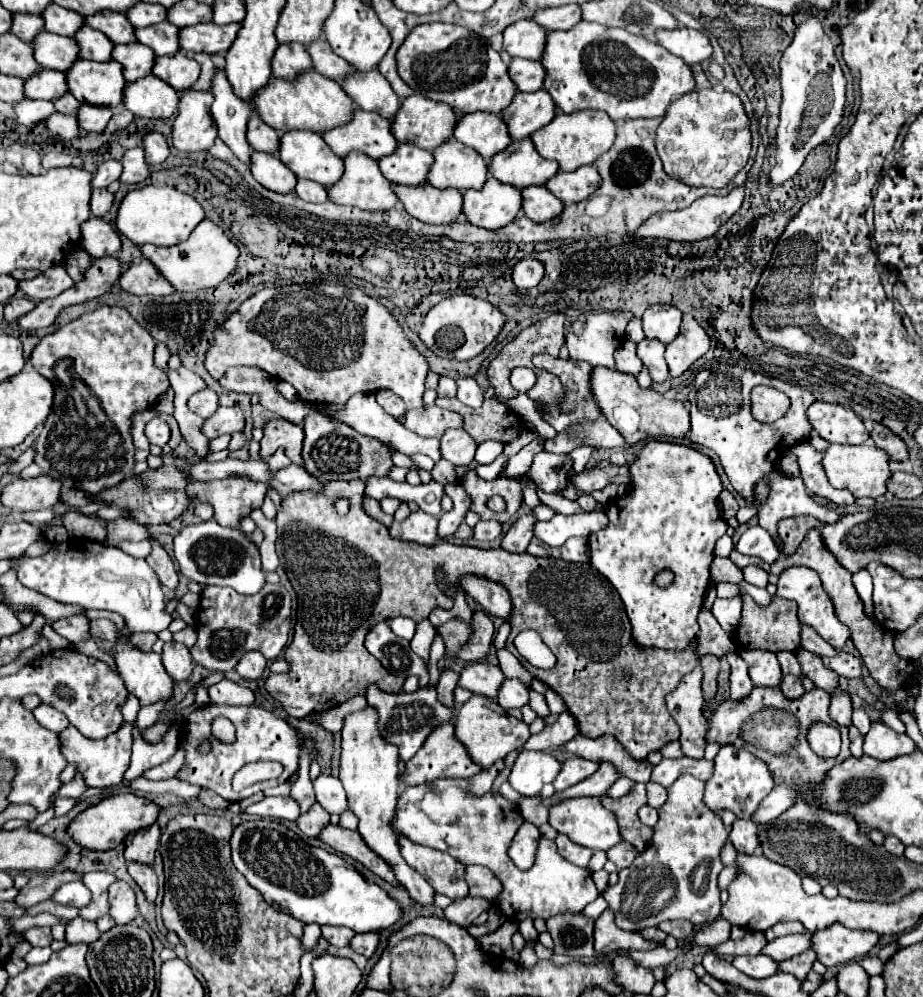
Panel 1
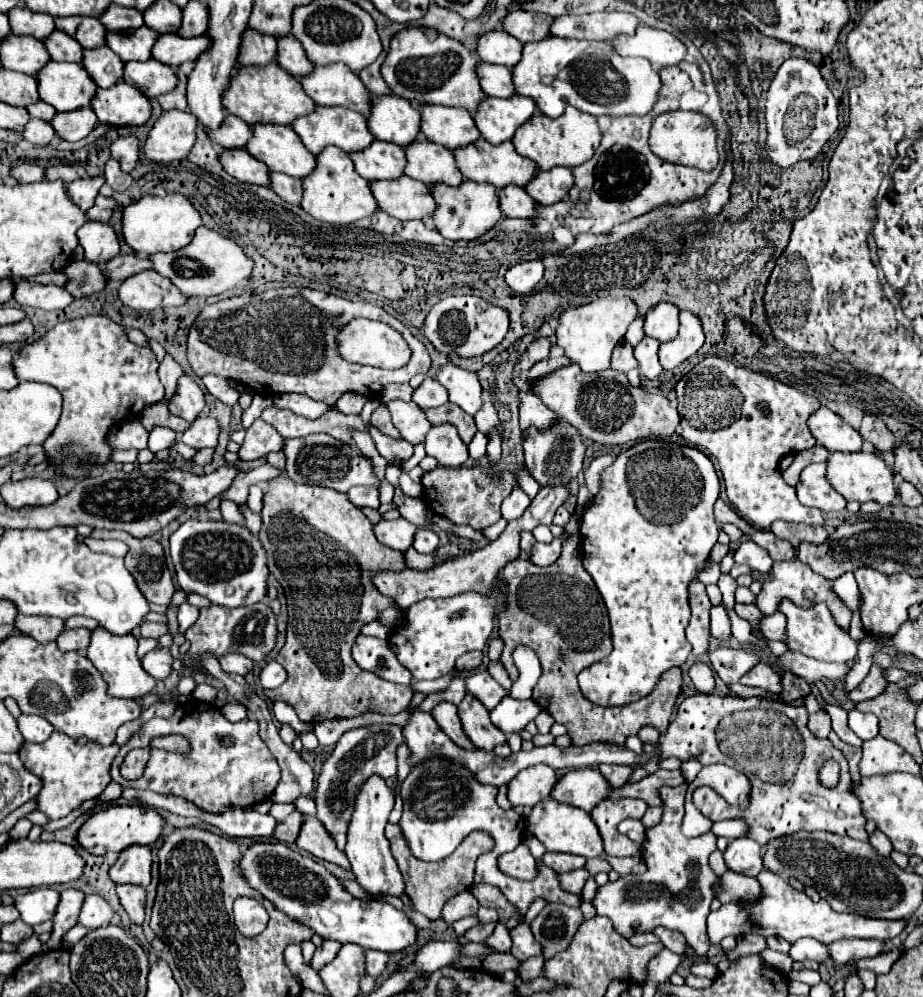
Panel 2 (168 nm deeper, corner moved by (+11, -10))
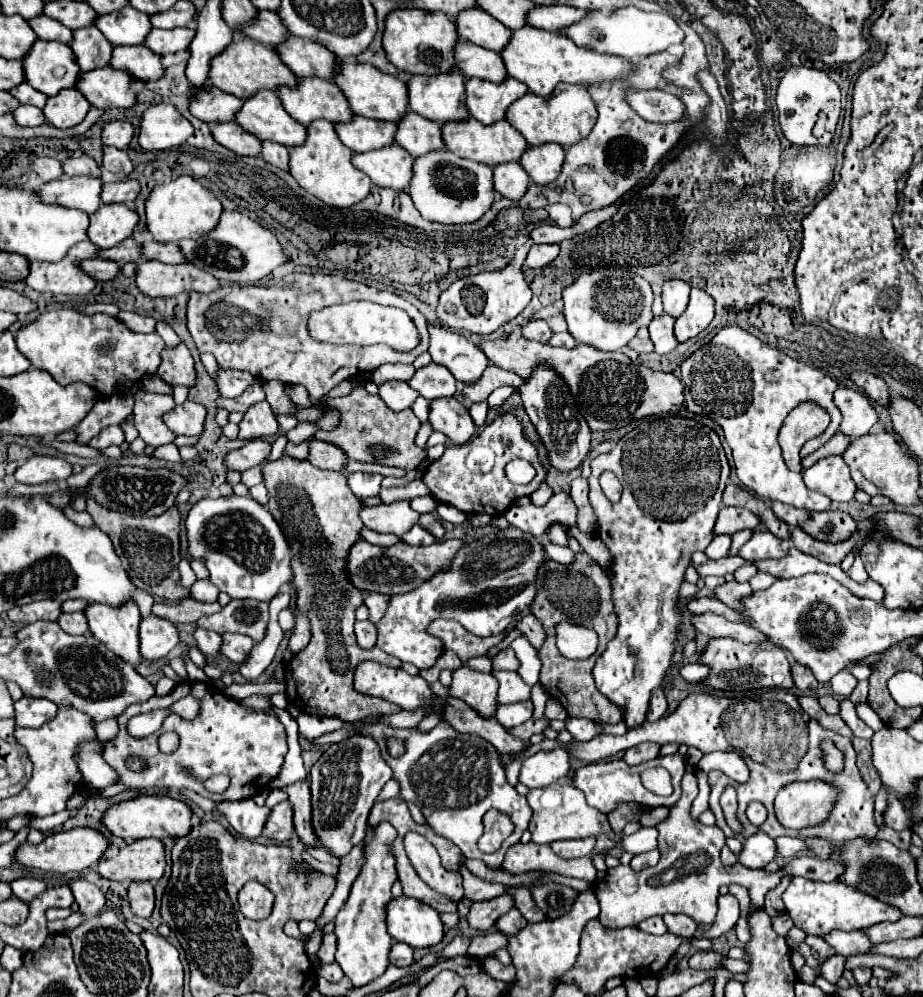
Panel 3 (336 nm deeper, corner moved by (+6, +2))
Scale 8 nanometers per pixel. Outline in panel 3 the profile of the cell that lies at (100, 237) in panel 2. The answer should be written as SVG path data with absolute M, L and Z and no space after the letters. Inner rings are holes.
M124 203L100 205L98 211L90 215L88 237L100 249L110 249L132 235L138 223L138 215Z

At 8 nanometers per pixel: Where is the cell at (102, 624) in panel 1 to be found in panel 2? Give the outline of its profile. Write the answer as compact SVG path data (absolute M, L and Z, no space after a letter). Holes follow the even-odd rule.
M65 629L61 637L57 637L57 647L61 651L83 651L89 647L91 631L89 629Z

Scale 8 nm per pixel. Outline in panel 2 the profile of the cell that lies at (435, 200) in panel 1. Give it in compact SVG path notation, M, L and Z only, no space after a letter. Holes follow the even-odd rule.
M401 177L397 181L375 181L371 183L371 191L379 203L379 209L399 221L425 219L437 209L431 189L411 177Z

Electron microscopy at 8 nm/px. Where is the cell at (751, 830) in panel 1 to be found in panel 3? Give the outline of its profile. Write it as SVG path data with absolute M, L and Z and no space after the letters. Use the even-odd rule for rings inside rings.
M756 833L746 839L738 861L748 869L764 869L774 857L776 857L774 839L766 837L766 833Z

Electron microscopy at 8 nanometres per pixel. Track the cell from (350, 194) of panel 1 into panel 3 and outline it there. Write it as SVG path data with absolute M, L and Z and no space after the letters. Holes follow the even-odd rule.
M326 119L312 121L306 127L306 141L302 145L294 145L290 151L290 173L292 177L312 195L316 195L320 201L324 201L330 207L350 207L358 201L362 201L370 189L372 181L362 171L354 169L350 165L352 151L338 141L338 135L334 133L334 125Z

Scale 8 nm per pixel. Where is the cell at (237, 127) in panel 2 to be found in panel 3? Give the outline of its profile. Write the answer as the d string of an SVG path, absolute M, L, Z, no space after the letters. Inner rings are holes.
M210 83L202 87L192 87L190 91L190 113L206 123L232 121L240 105L242 101L238 97L220 91Z

